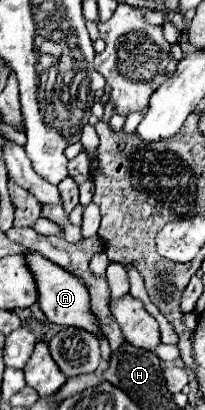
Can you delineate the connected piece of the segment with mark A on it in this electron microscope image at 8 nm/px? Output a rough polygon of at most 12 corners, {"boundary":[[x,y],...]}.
{"boundary":[[37,252],[25,262],[55,324],[95,334],[87,288]]}

